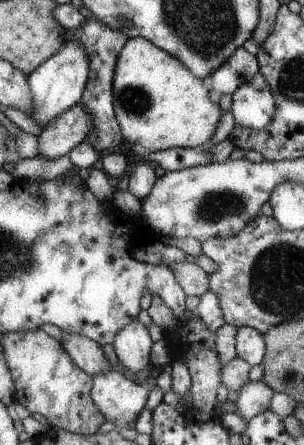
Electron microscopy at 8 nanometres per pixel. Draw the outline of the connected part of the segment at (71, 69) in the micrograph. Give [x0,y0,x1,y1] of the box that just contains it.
[28,40,90,129]

